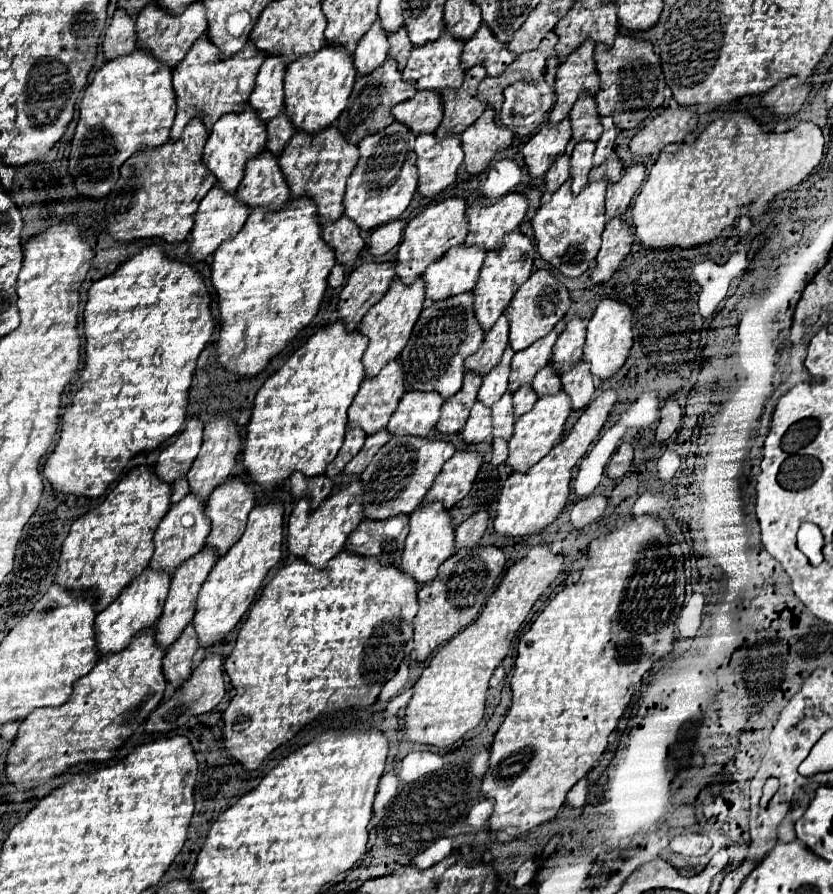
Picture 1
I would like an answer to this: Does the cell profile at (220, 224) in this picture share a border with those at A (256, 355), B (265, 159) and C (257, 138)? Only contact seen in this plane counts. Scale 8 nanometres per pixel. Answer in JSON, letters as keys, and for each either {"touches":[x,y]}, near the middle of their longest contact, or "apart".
{"A":{"touches":[235,234]},"B":{"touches":[241,203]},"C":{"touches":[223,191]}}

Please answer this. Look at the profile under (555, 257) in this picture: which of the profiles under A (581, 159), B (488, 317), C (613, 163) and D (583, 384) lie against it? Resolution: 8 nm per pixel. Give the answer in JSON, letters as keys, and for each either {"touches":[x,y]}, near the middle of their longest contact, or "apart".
{"A":{"touches":[573,192]},"B":{"touches":[534,246]},"C":{"touches":[599,180]},"D":"apart"}

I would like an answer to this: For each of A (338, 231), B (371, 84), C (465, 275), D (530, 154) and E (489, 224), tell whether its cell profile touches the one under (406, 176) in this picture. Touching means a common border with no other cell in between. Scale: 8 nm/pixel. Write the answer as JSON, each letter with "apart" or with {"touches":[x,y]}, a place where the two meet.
{"A":{"touches":[353,221]},"B":{"touches":[375,132]},"C":"apart","D":"apart","E":"apart"}

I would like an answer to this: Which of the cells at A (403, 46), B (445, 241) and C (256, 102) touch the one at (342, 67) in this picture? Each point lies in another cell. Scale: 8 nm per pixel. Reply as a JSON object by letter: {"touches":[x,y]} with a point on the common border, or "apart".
{"A":"apart","B":"apart","C":{"touches":[283,88]}}

